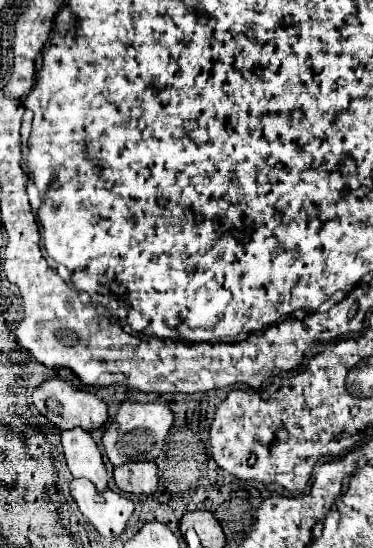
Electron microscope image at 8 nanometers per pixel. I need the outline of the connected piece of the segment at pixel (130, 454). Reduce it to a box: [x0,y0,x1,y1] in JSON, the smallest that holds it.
[103,402,173,466]

